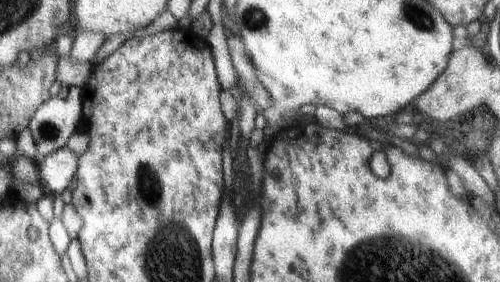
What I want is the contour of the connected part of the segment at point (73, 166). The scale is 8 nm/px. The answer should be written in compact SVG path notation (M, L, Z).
M66 147L59 152L44 158L39 158L41 170L41 186L53 190L55 195L62 194L78 178L81 170L81 155Z

